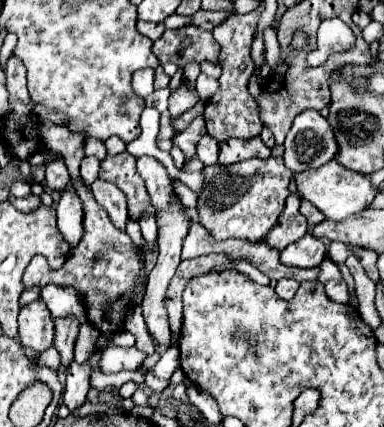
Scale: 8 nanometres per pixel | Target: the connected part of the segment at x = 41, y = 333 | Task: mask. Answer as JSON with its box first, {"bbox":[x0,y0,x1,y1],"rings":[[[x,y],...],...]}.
{"bbox":[18,300,54,352],"rings":[[[42,300],[30,302],[20,308],[18,314],[18,336],[22,346],[44,352],[54,340],[54,320]]]}

